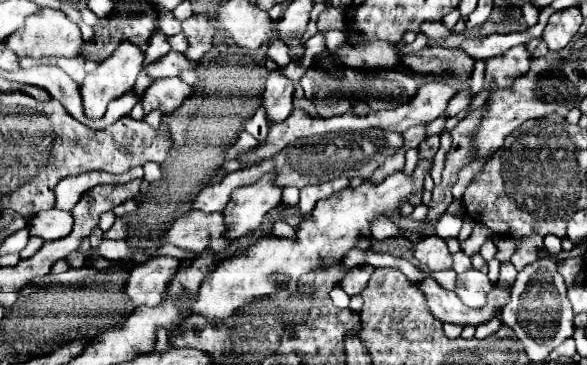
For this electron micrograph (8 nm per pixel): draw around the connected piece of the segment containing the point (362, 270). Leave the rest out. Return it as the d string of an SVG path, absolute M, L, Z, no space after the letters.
M358 265L354 267L340 283L340 287L348 293L348 295L356 295L356 293L362 293L366 283L370 279L370 265Z

